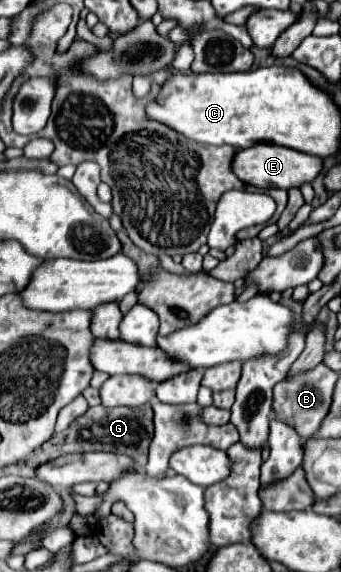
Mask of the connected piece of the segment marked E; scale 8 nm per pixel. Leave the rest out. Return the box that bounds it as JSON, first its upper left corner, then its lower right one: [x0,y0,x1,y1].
[231,142,321,190]

